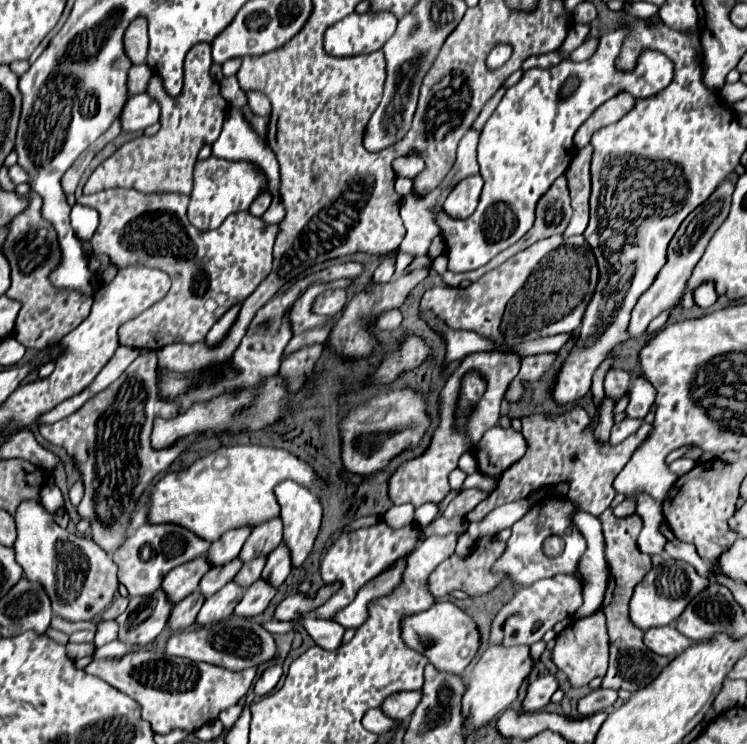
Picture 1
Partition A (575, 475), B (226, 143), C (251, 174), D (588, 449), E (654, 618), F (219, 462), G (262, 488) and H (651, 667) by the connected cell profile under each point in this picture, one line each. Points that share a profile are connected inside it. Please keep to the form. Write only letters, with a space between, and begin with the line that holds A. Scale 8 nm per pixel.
A D
B
C
E
F G
H

